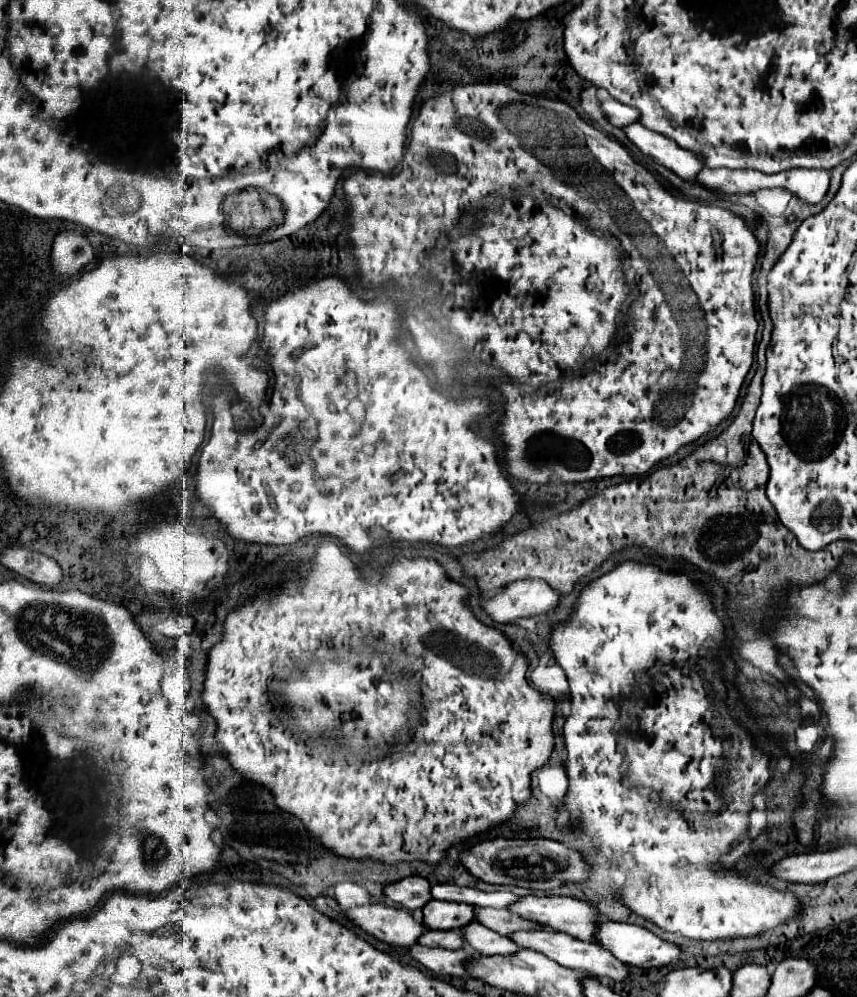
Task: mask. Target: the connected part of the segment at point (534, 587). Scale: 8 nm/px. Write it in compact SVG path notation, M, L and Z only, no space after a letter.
M523 579L509 583L501 595L485 599L485 611L497 623L511 623L515 619L537 617L557 609L559 595L541 579Z

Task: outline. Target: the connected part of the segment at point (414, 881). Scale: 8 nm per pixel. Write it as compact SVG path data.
M411 875L411 877L405 877L397 883L393 883L393 885L387 885L385 895L391 901L395 901L401 907L411 909L411 911L423 909L433 899L431 897L431 883L419 875Z

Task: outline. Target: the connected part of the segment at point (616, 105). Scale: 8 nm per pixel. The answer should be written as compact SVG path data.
M611 97L603 99L601 101L601 109L607 113L609 121L615 125L615 127L627 127L631 123L637 123L641 113L629 105L623 105L619 101L613 101Z

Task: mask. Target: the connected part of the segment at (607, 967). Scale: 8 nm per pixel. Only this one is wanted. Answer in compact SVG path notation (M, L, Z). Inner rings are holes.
M525 931L525 933L513 933L509 937L513 937L513 941L517 941L525 949L537 949L539 953L545 953L549 959L557 961L563 967L591 971L591 973L595 973L601 979L625 981L631 975L631 967L625 965L623 961L619 961L617 957L613 957L613 953L609 953L607 949L601 949L601 947L597 947L593 943L569 937L565 933L557 933L557 931Z

